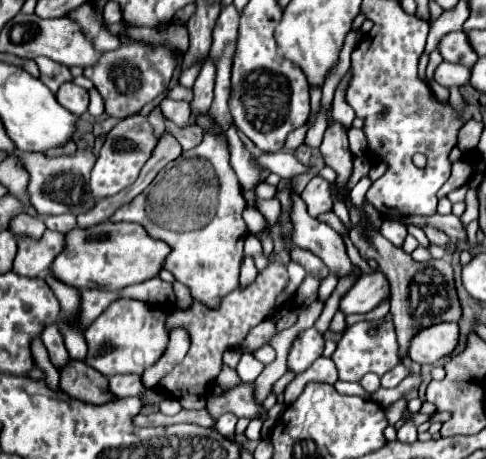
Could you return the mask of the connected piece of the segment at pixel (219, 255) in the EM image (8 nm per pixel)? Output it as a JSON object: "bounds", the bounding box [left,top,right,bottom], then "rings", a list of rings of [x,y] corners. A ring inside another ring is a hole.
{"bounds":[110,135,248,309],"rings":[[[204,135],[204,141],[198,147],[184,151],[178,159],[174,159],[168,167],[164,167],[164,171],[160,171],[156,175],[156,179],[150,183],[150,187],[146,187],[146,191],[142,191],[142,195],[136,195],[130,203],[118,207],[110,215],[110,221],[140,223],[152,239],[160,239],[166,245],[170,245],[170,253],[166,255],[162,267],[168,269],[176,277],[176,281],[184,283],[190,289],[194,301],[198,301],[210,309],[218,309],[222,299],[238,287],[240,265],[244,259],[242,245],[248,235],[248,227],[242,219],[244,209],[246,209],[246,201],[242,197],[242,187],[236,179],[236,173],[230,167],[230,153],[228,153],[226,137],[224,135]],[[176,165],[178,167],[188,165],[188,173],[192,179],[188,185],[192,187],[192,191],[170,191],[168,189],[168,185],[176,181],[174,173],[172,173],[172,167],[176,167]]]}

